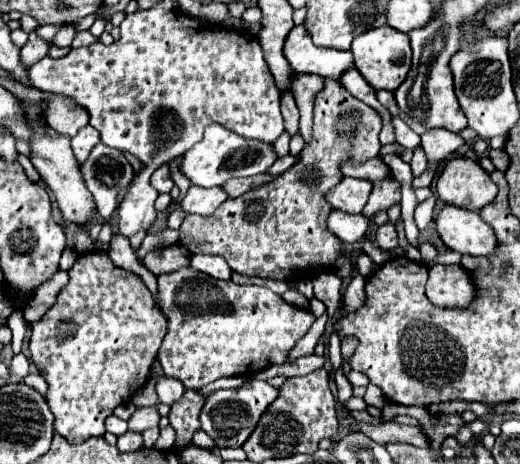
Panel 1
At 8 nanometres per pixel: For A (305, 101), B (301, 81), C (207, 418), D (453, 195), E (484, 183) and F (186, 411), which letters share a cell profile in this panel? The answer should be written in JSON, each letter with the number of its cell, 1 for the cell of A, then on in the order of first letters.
{"A":1,"B":1,"C":2,"D":3,"E":3,"F":4}

